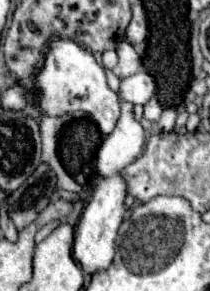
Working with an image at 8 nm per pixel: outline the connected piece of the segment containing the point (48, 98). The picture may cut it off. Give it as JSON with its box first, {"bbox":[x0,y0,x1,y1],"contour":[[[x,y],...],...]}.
{"bbox":[35,38,119,136],"contour":[[[61,38],[51,42],[43,70],[35,78],[35,86],[41,92],[39,98],[41,112],[49,116],[61,116],[65,112],[83,110],[95,118],[95,124],[99,126],[103,136],[109,136],[115,130],[115,124],[119,120],[119,96],[107,86],[103,66],[99,66],[93,54],[87,52],[77,42]]]}

